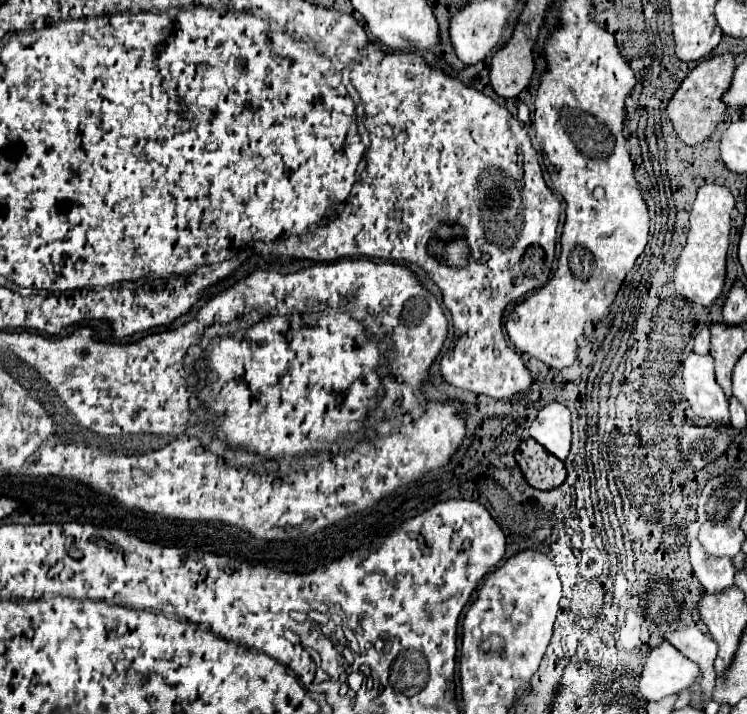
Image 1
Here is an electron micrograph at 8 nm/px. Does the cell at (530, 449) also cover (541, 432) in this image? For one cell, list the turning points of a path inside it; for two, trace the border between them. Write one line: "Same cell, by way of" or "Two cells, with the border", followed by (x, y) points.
Two cells, with the border (530, 437), (534, 438), (540, 446), (543, 446), (546, 452), (556, 456), (558, 460), (564, 461)

